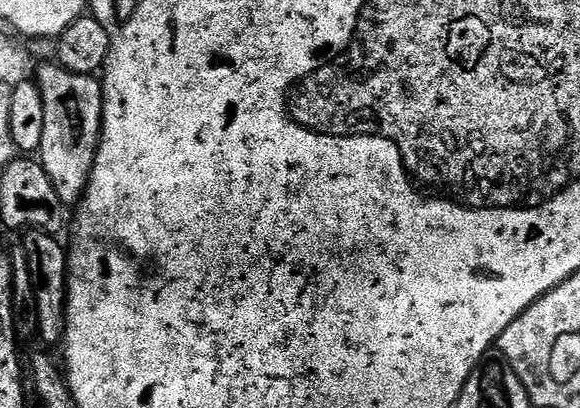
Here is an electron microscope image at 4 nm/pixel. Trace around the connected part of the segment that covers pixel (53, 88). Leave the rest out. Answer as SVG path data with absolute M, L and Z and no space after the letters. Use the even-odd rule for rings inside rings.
M45 62L35 75L35 83L43 94L43 142L39 159L47 170L47 178L55 186L55 194L67 206L81 203L81 195L95 166L95 154L101 141L103 122L103 90L96 75L80 76L57 62Z

